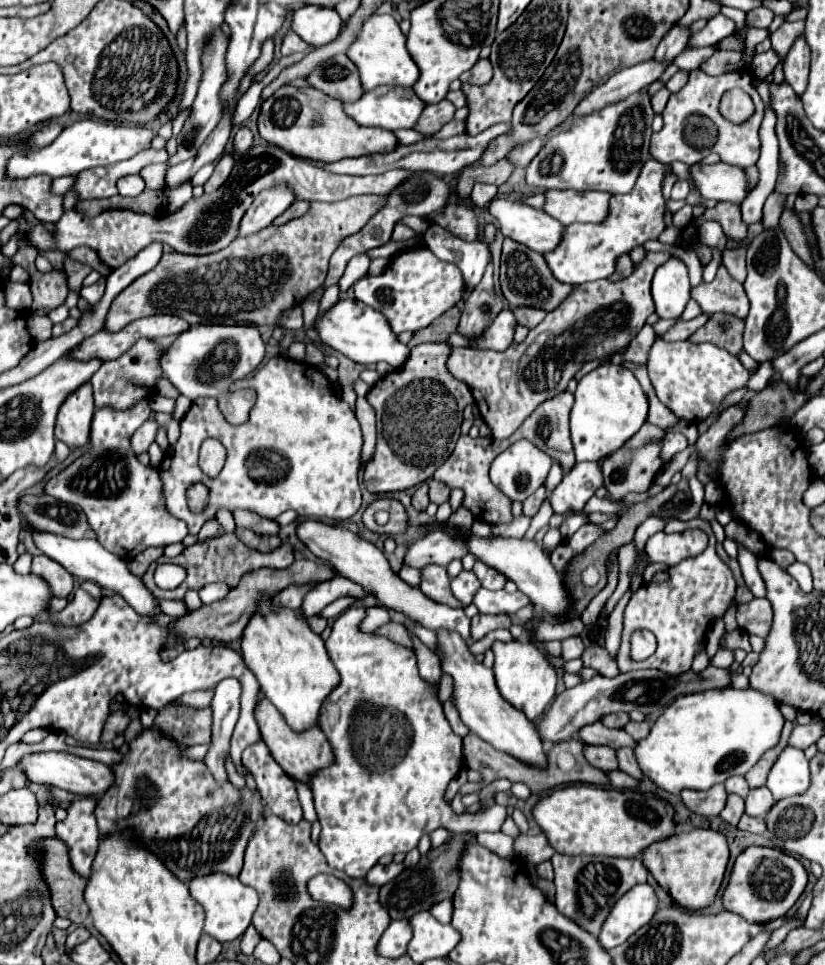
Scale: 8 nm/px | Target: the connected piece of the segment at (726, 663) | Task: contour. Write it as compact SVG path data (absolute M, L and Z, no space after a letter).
M719 649L719 651L713 655L711 663L717 665L717 667L731 667L731 663L733 663L733 651Z

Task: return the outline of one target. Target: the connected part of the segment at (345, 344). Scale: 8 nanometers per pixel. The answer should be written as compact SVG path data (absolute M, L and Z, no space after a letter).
M339 299L339 303L333 309L329 309L323 317L315 321L315 327L319 331L319 337L329 347L343 353L355 363L377 365L381 361L387 361L393 367L401 367L409 359L411 349L397 339L397 335L391 331L391 325L387 325L387 319L383 319L379 311L367 307L357 299Z

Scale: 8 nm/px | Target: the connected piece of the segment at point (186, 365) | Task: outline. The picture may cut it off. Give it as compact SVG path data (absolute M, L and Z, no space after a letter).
M193 325L165 349L161 369L171 385L193 401L199 395L223 395L233 381L247 377L263 357L265 343L255 325Z

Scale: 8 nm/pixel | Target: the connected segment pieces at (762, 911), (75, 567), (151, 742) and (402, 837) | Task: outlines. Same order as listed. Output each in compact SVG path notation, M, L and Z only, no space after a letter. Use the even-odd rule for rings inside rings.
M747 847L735 859L729 885L723 891L723 903L727 911L739 913L749 923L769 923L783 917L797 903L805 887L807 871L795 857L775 847Z
M35 531L33 541L41 549L41 553L45 553L53 561L61 563L73 577L79 577L83 581L85 579L93 581L93 583L101 585L103 589L121 595L135 611L139 611L139 615L159 613L159 603L157 603L155 595L151 595L151 591L145 587L141 577L133 575L127 567L127 561L119 559L117 555L111 555L107 549L103 549L99 545L99 541L95 541L95 539L77 539L75 541L75 539L67 539L67 537L51 535L51 533L43 533L43 531Z
M143 729L143 733L135 741L131 741L131 751L115 767L117 779L113 787L99 799L95 807L99 833L109 835L109 833L125 829L125 825L135 829L143 845L151 849L159 859L163 859L163 863L181 881L187 881L195 875L207 875L207 873L217 873L217 871L237 877L243 867L247 841L253 835L253 829L261 815L261 807L263 807L261 795L249 791L249 787L235 789L231 783L215 783L203 761L179 759L179 749L181 745L155 733L153 729ZM139 777L149 779L157 787L157 799L153 801L135 799L135 781Z
M362 607L343 611L333 623L331 637L325 641L327 653L341 675L339 685L327 695L319 711L319 727L327 735L331 749L335 749L335 763L311 779L315 809L323 827L319 849L331 867L355 879L365 877L383 855L409 853L423 835L429 835L437 827L445 827L451 833L499 831L507 817L505 807L497 803L477 813L457 815L445 801L449 779L463 769L463 739L453 733L443 713L437 685L419 675L415 653L383 635L363 633L359 623L365 614Z

